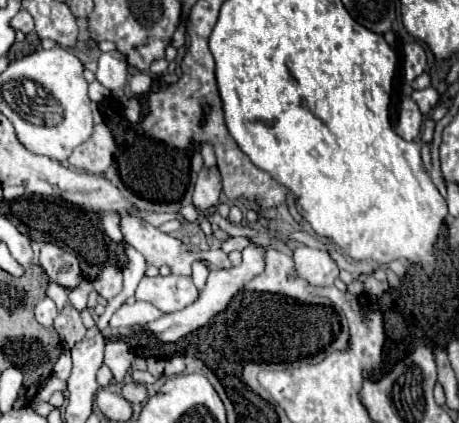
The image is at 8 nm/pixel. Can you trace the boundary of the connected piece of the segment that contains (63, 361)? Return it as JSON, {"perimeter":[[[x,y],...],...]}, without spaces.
{"perimeter":[[[65,347],[62,354],[58,358],[53,367],[54,375],[57,377],[69,376],[72,370],[72,359],[70,349]]]}

